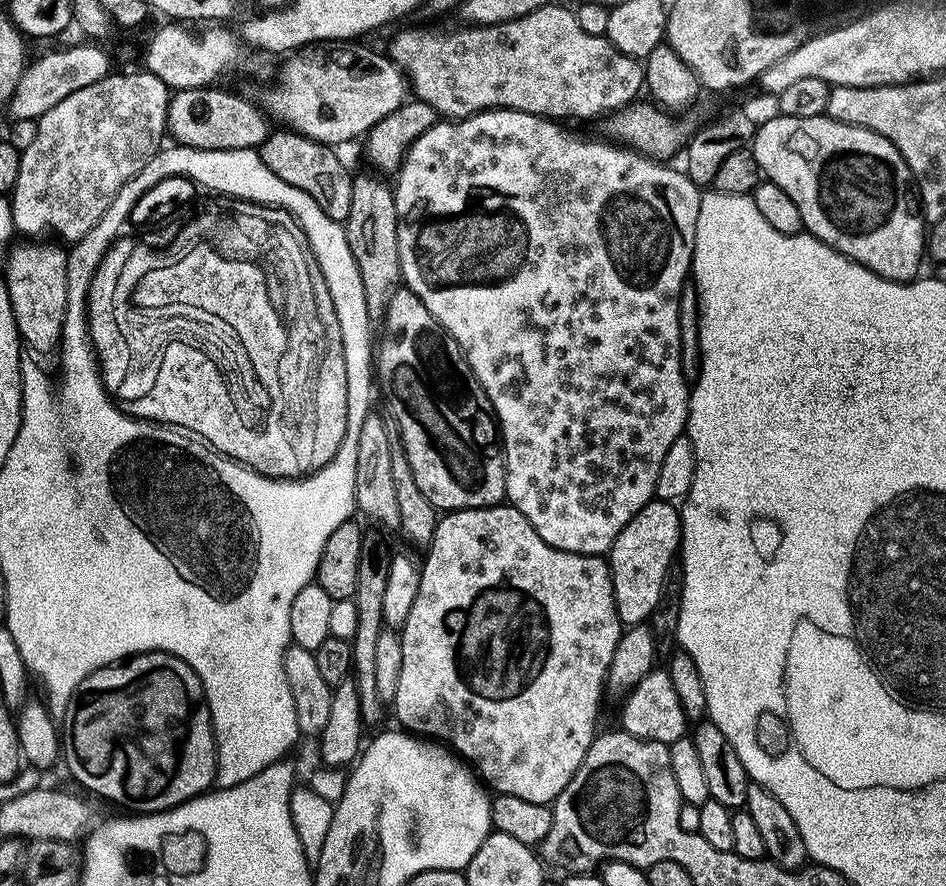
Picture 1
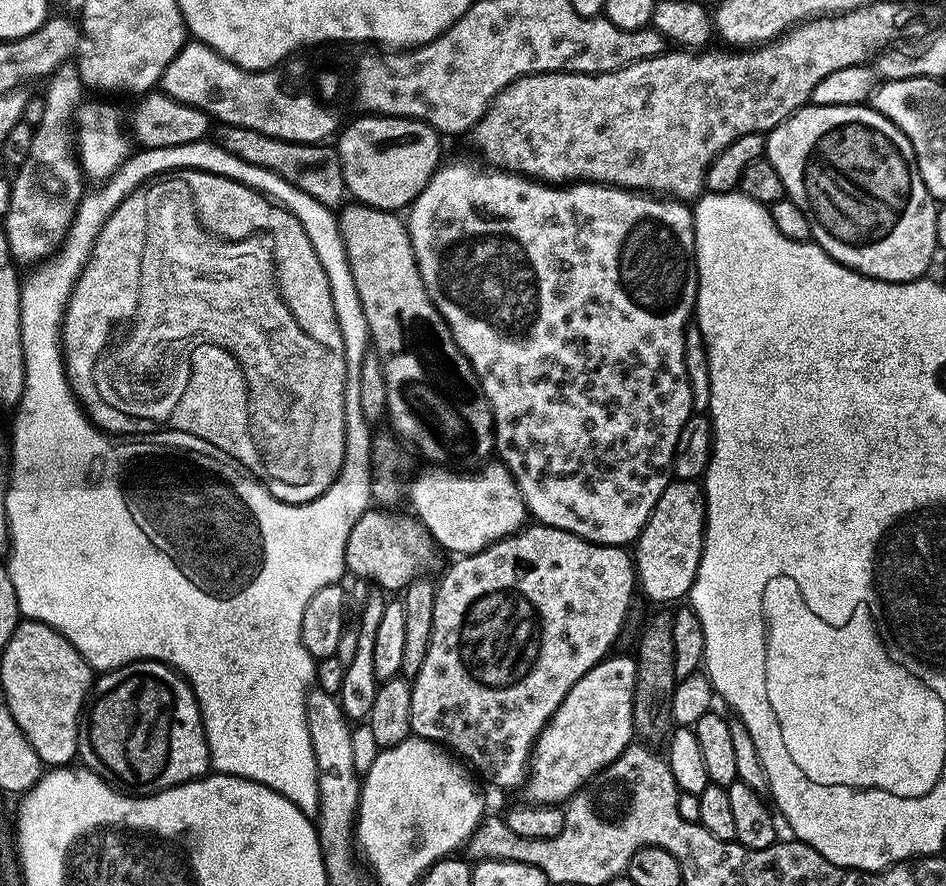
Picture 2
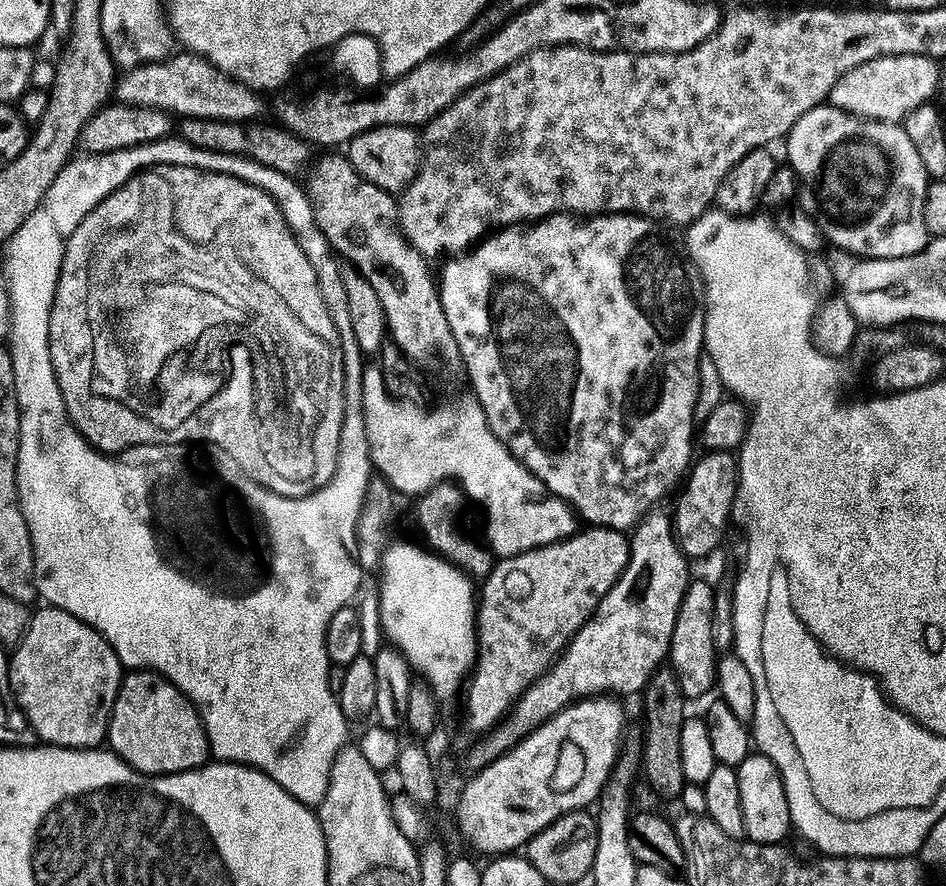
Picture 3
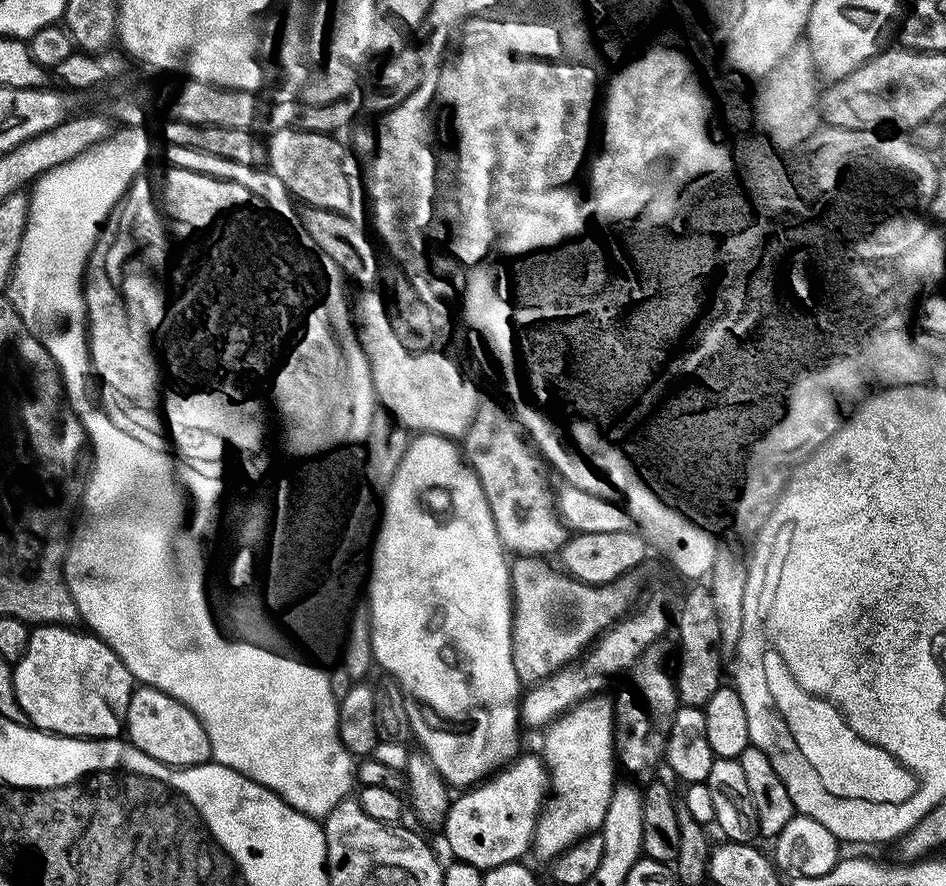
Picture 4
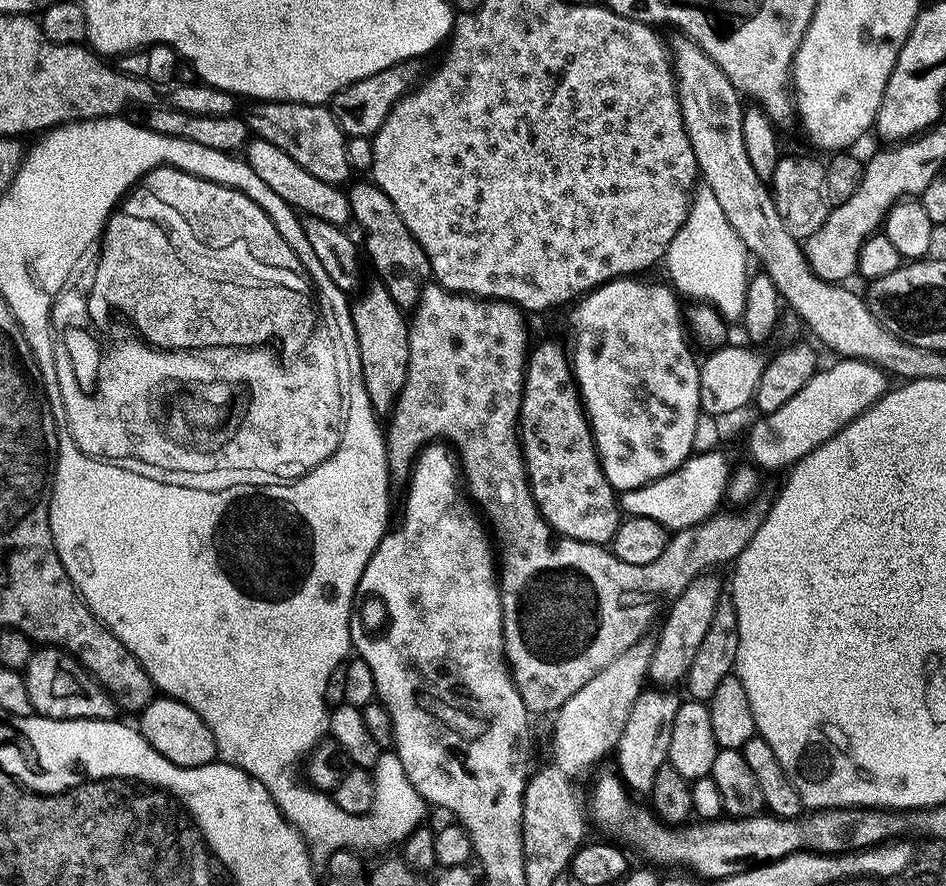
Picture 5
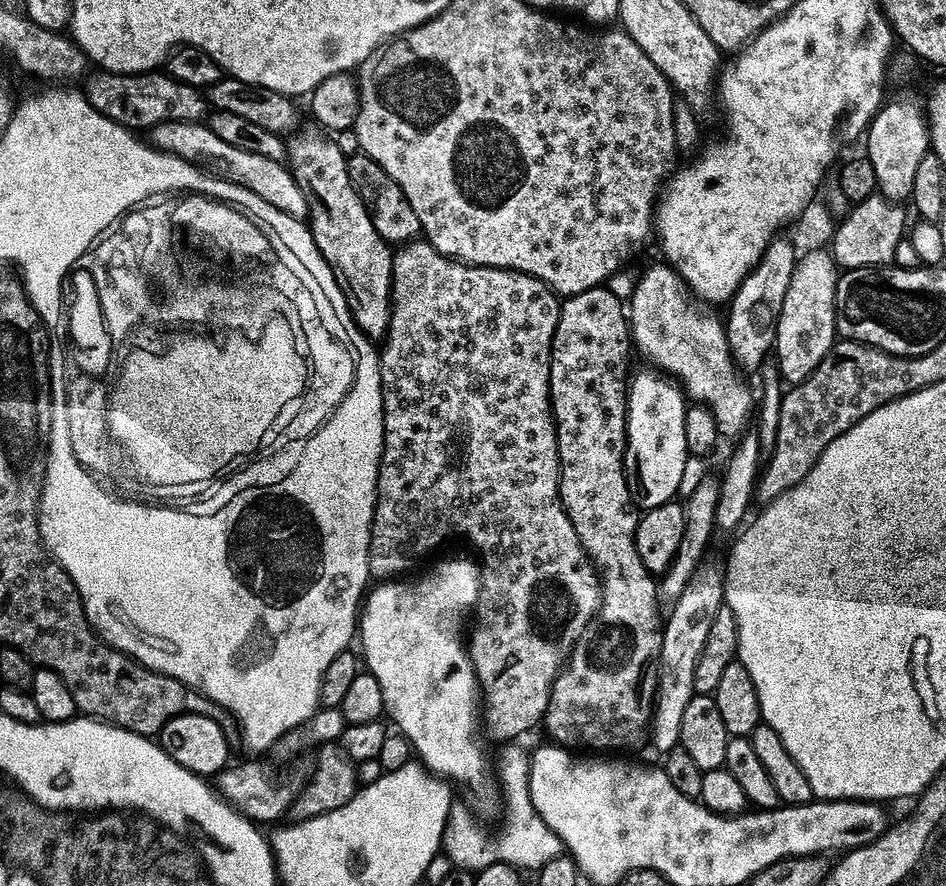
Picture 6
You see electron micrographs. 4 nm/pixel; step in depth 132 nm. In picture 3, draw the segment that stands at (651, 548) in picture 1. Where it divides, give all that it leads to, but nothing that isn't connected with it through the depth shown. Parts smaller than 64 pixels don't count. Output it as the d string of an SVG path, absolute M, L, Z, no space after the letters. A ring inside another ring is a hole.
M708 452L693 463L686 478L688 484L674 514L675 531L680 548L689 561L702 561L721 547L728 523L732 520L732 507L738 504L738 460L730 452Z

